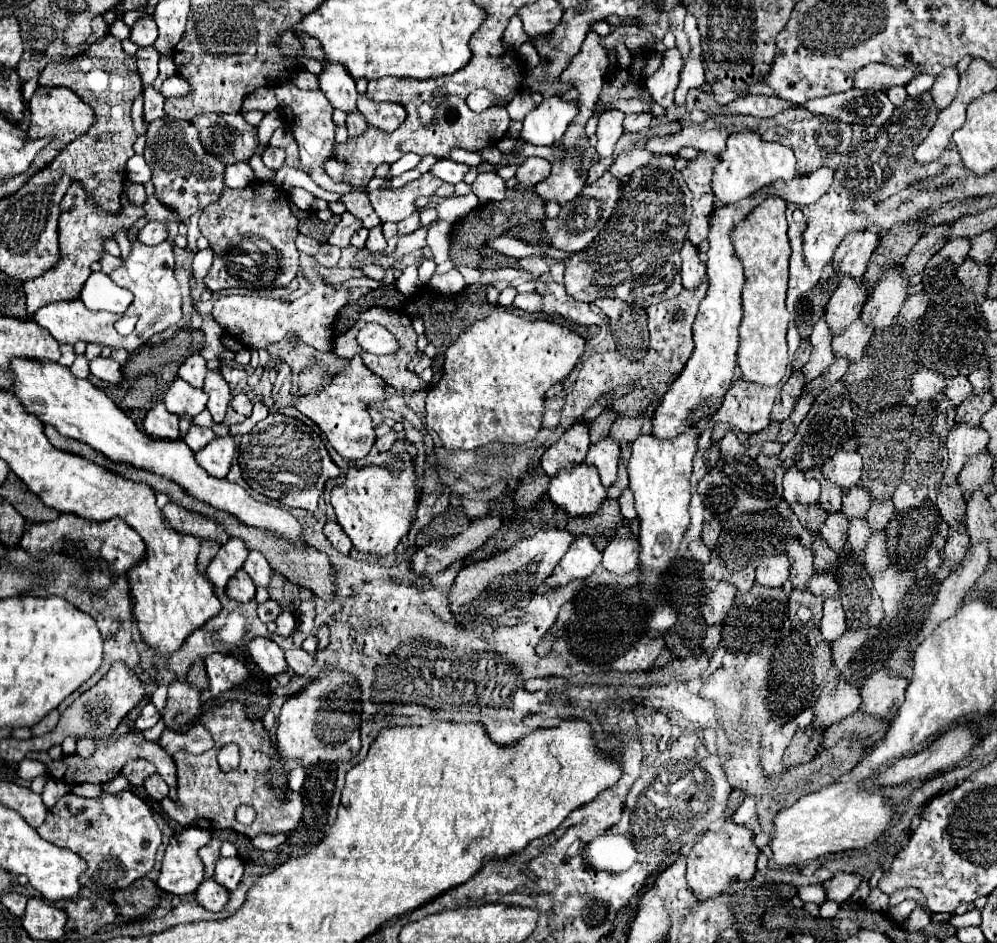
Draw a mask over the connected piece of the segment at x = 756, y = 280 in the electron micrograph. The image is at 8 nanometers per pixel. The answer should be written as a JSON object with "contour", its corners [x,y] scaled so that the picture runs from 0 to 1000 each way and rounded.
{"contour":[[[770,209],[760,217],[734,247],[740,275],[746,281],[748,302],[744,309],[746,336],[742,343],[742,368],[740,368],[740,389],[744,402],[750,402],[764,410],[779,410],[788,393],[790,368],[788,368],[788,347],[792,332],[788,328],[788,306],[790,306],[790,275],[792,258],[788,249],[788,215],[780,209]]]}

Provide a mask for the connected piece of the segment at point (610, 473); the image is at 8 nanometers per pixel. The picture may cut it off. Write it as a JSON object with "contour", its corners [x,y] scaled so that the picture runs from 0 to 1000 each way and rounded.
{"contour":[[[606,463],[602,470],[592,472],[592,478],[588,483],[588,491],[596,493],[600,497],[604,514],[610,519],[618,510],[618,497],[622,487],[622,474],[618,468],[612,468],[612,463]]]}

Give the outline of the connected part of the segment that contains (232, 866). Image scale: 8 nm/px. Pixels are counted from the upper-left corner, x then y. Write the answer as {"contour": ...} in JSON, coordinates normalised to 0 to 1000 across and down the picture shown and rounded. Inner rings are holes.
{"contour":[[[221,909],[217,913],[217,928],[215,928],[215,934],[219,934],[221,938],[225,938],[229,945],[235,945],[243,932],[243,926],[245,926],[245,917],[241,915],[239,909]]]}

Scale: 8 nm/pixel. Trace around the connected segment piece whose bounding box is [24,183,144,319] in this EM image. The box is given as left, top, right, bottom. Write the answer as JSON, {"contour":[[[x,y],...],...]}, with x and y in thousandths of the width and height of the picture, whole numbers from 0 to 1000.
{"contour":[[[78,194],[68,200],[68,205],[64,207],[64,211],[60,215],[60,222],[62,222],[62,228],[60,228],[60,268],[62,268],[62,273],[54,285],[46,287],[42,294],[38,294],[34,298],[24,300],[28,338],[32,338],[32,334],[42,323],[78,317],[84,298],[92,290],[90,281],[94,277],[98,277],[100,270],[104,268],[102,256],[106,256],[106,251],[114,253],[118,245],[130,245],[132,239],[144,228],[144,220],[136,220],[136,217],[128,215],[126,220],[122,220],[118,224],[116,230],[112,230],[106,224],[94,220],[94,215],[86,209],[86,203]]]}

